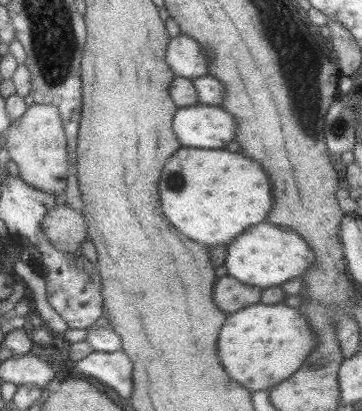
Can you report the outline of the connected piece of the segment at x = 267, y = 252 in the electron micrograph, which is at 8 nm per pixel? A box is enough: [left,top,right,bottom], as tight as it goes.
[223,224,312,289]

